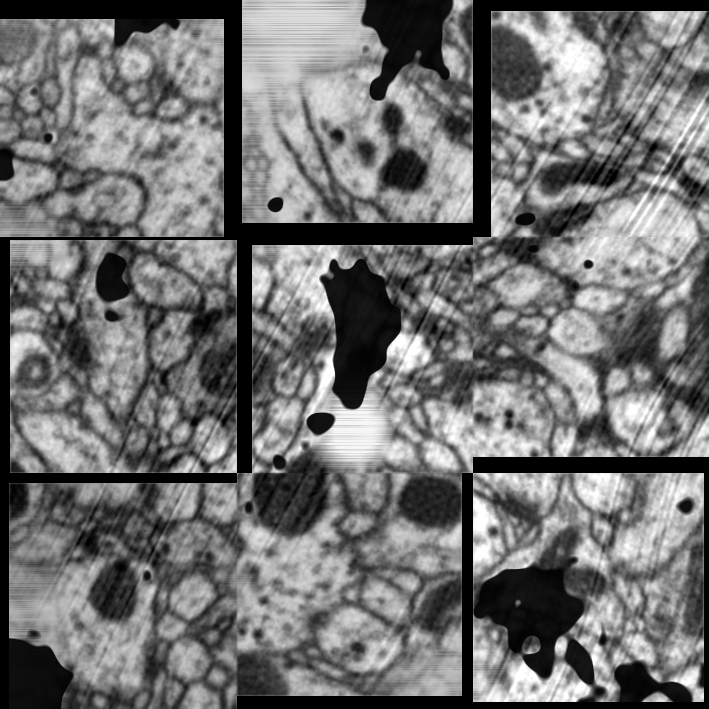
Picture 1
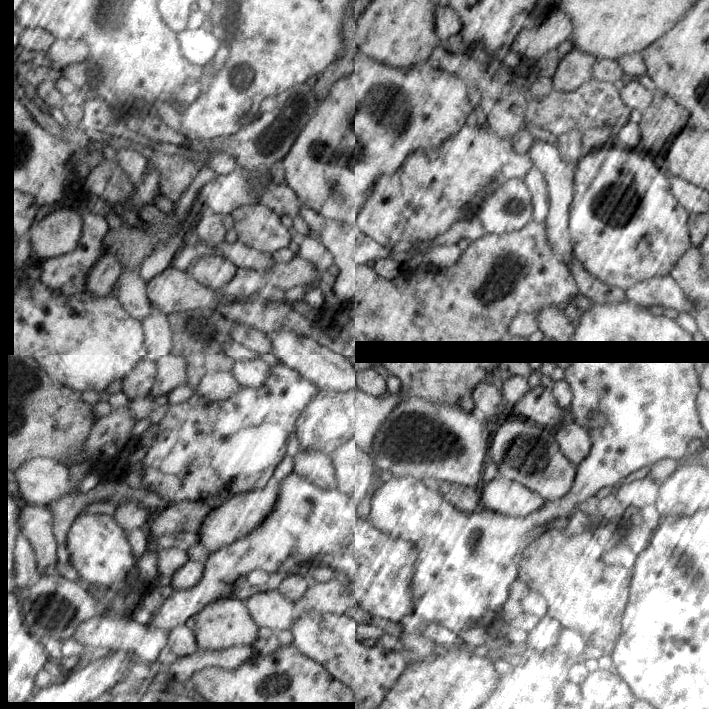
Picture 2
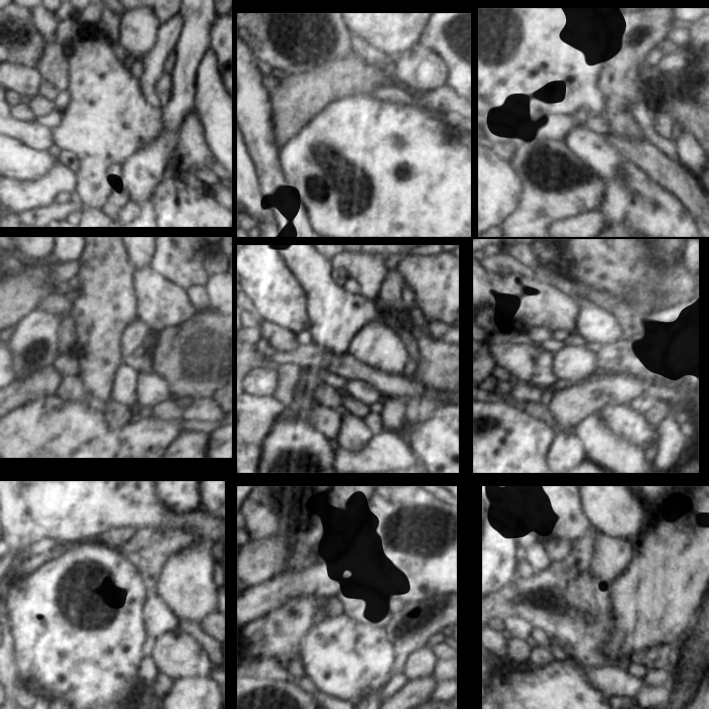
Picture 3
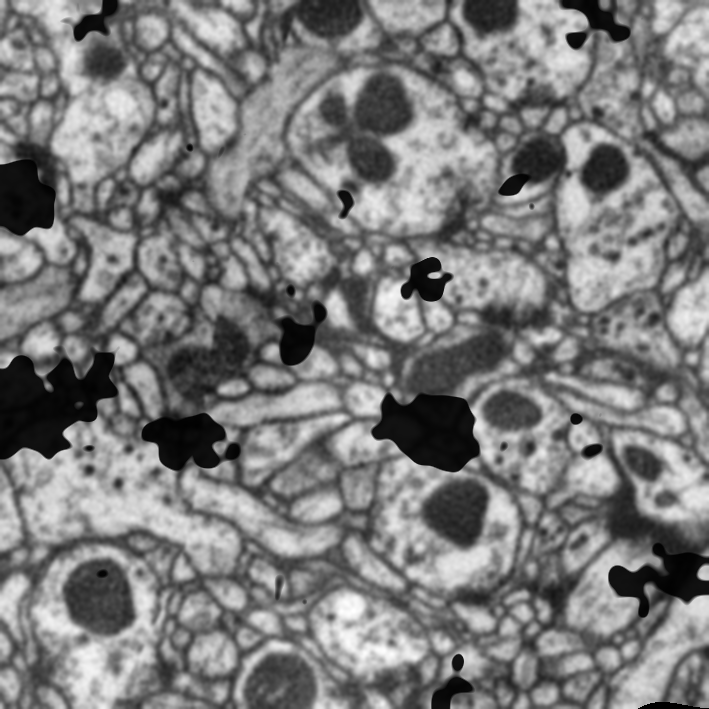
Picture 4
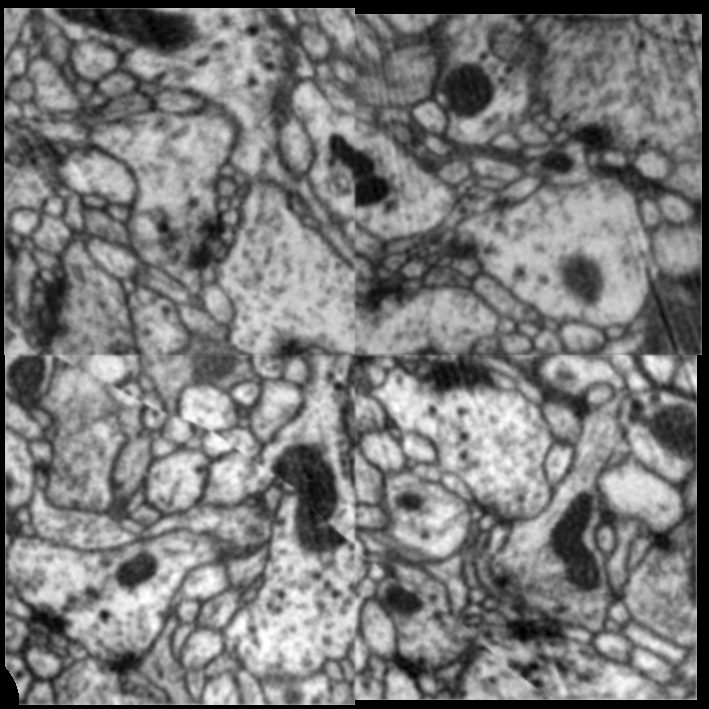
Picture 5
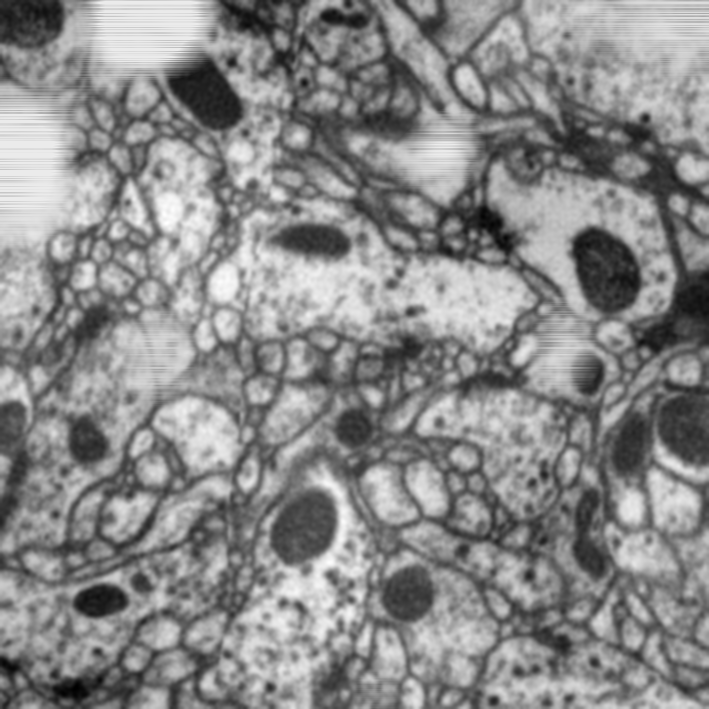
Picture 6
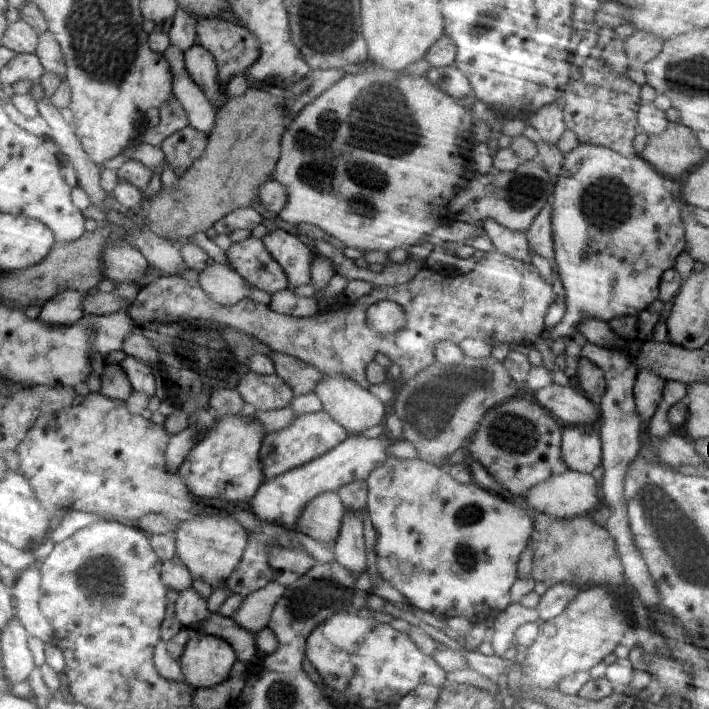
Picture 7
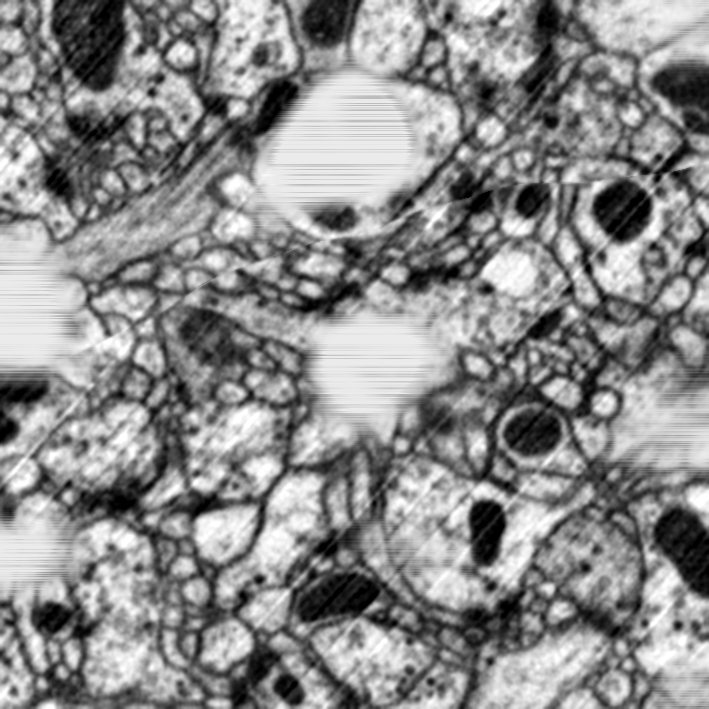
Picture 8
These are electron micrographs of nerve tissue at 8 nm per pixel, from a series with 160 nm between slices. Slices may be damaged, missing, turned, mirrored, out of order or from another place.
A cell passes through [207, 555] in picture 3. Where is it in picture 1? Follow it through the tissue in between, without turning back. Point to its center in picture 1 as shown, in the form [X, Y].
[194, 594]

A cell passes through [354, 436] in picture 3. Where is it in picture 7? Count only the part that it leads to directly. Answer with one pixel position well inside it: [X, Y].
[356, 409]

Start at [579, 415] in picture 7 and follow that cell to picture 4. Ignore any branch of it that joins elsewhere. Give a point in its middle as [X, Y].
[624, 398]

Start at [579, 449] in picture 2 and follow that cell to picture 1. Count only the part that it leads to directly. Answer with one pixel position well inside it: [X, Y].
[563, 446]

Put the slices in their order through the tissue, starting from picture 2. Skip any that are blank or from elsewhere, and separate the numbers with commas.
2, 8, 7, 4, 3, 1, 5, 6

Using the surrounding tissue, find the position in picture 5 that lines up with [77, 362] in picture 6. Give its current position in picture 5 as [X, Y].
[65, 323]

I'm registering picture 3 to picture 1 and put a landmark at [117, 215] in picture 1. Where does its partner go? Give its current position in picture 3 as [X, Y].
[135, 202]

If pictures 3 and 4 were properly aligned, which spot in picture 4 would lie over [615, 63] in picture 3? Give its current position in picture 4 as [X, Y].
[610, 53]

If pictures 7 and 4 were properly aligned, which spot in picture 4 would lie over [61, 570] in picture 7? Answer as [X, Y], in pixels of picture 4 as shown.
[56, 588]

